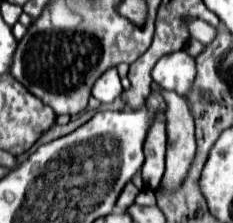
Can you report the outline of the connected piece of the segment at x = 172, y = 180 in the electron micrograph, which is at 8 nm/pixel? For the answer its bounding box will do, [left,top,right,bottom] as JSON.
[152,83,196,189]

